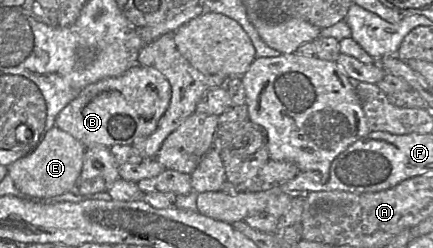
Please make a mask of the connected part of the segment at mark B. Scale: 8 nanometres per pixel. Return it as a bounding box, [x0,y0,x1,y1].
[55,64,171,148]

